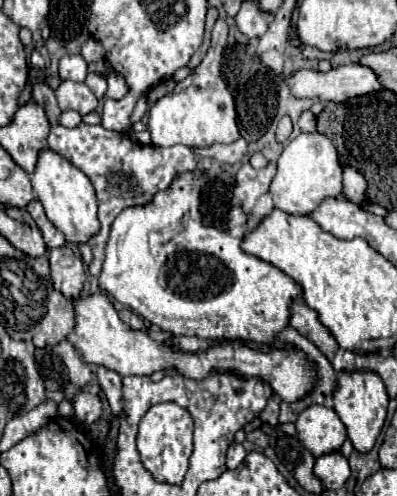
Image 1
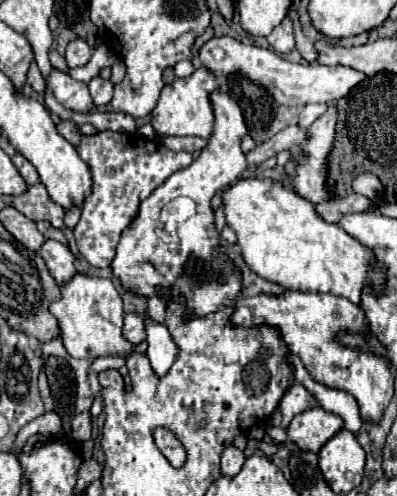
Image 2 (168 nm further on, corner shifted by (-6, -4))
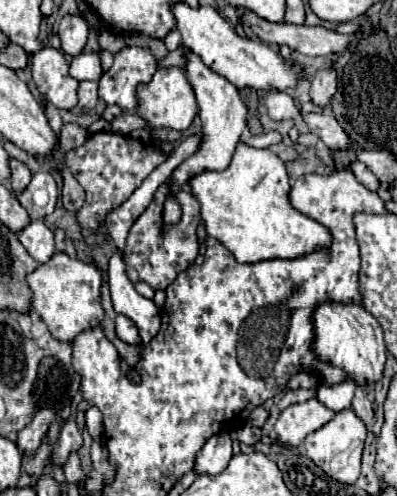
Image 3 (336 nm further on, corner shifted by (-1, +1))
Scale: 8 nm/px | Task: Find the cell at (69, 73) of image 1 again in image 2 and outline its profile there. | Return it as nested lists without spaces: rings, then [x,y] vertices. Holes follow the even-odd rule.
[[[74,40],[66,46],[66,62],[68,62],[68,68],[80,68],[80,66],[86,66],[92,58],[92,50],[90,46],[84,42],[84,40]]]

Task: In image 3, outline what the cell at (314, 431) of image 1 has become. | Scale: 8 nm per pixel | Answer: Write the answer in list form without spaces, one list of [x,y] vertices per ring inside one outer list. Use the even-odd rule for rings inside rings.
[[[315,397],[305,403],[293,403],[281,411],[275,423],[275,433],[281,443],[297,447],[309,433],[323,427],[333,415],[335,413]]]

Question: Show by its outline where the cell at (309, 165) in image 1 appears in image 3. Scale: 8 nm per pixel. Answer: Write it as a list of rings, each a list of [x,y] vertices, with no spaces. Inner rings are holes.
[[[333,65],[317,69],[311,83],[311,101],[319,107],[327,107],[335,93],[335,83],[337,83],[337,69],[333,69]]]

